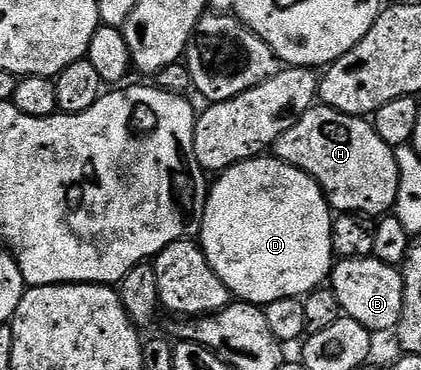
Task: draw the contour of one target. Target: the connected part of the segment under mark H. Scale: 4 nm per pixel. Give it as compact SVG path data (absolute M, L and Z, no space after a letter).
M316 103L309 111L305 111L305 115L301 115L297 123L293 123L293 127L289 127L289 131L285 131L275 140L273 153L279 160L309 174L323 189L328 205L336 214L353 213L379 219L394 210L399 190L399 168L395 149L387 145L381 135L377 135L370 120L345 115L328 105Z

